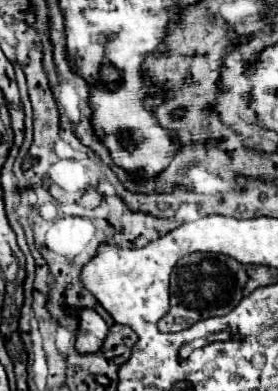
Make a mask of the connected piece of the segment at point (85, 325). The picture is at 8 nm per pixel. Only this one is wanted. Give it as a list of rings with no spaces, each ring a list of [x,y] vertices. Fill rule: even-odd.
[[[83,310],[79,312],[79,316],[81,316],[81,324],[79,324],[79,336],[77,336],[77,350],[81,354],[99,352],[99,346],[107,336],[105,320],[95,310]]]

